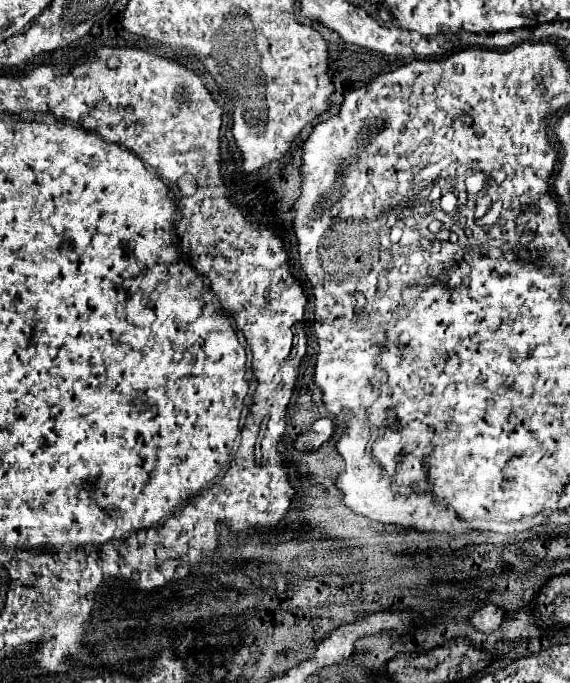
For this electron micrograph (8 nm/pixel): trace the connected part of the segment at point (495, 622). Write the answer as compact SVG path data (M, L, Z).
M487 604L487 606L479 608L471 618L471 624L475 628L479 628L481 632L493 632L493 630L499 628L501 622L503 622L503 610L493 606L493 604Z

